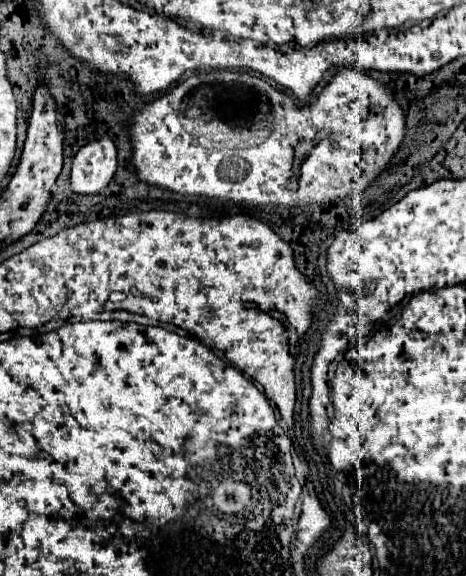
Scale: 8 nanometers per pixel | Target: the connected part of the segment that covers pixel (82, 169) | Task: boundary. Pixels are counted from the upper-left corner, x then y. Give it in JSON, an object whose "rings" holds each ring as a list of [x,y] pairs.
{"rings":[[[109,137],[79,149],[71,167],[71,191],[75,195],[99,195],[117,169],[117,149]]]}

